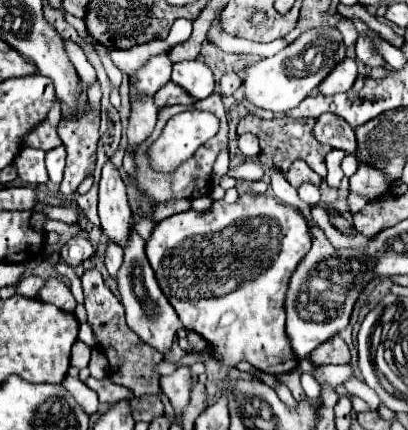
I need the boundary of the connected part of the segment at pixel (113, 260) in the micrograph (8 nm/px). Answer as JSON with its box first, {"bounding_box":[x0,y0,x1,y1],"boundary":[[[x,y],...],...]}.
{"bounding_box":[104,241,122,277],"boundary":[[[108,241],[104,263],[106,263],[106,269],[108,269],[110,277],[116,277],[116,269],[122,265],[122,247],[114,245],[114,241]]]}

